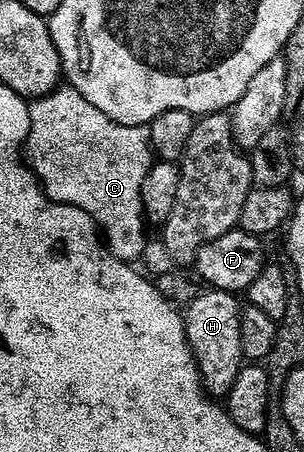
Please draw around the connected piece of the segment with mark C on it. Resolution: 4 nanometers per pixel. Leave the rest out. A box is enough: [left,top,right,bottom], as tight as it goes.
[23,85,155,261]

